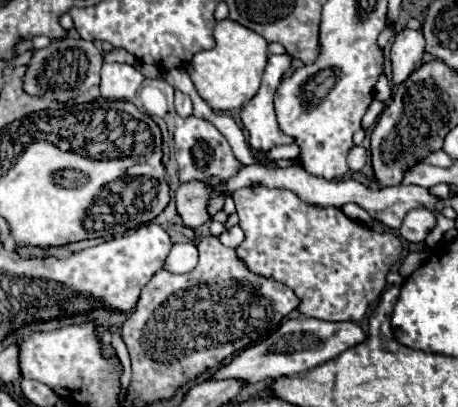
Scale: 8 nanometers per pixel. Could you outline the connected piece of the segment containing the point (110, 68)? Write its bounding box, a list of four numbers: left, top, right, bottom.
[101,63,143,99]

